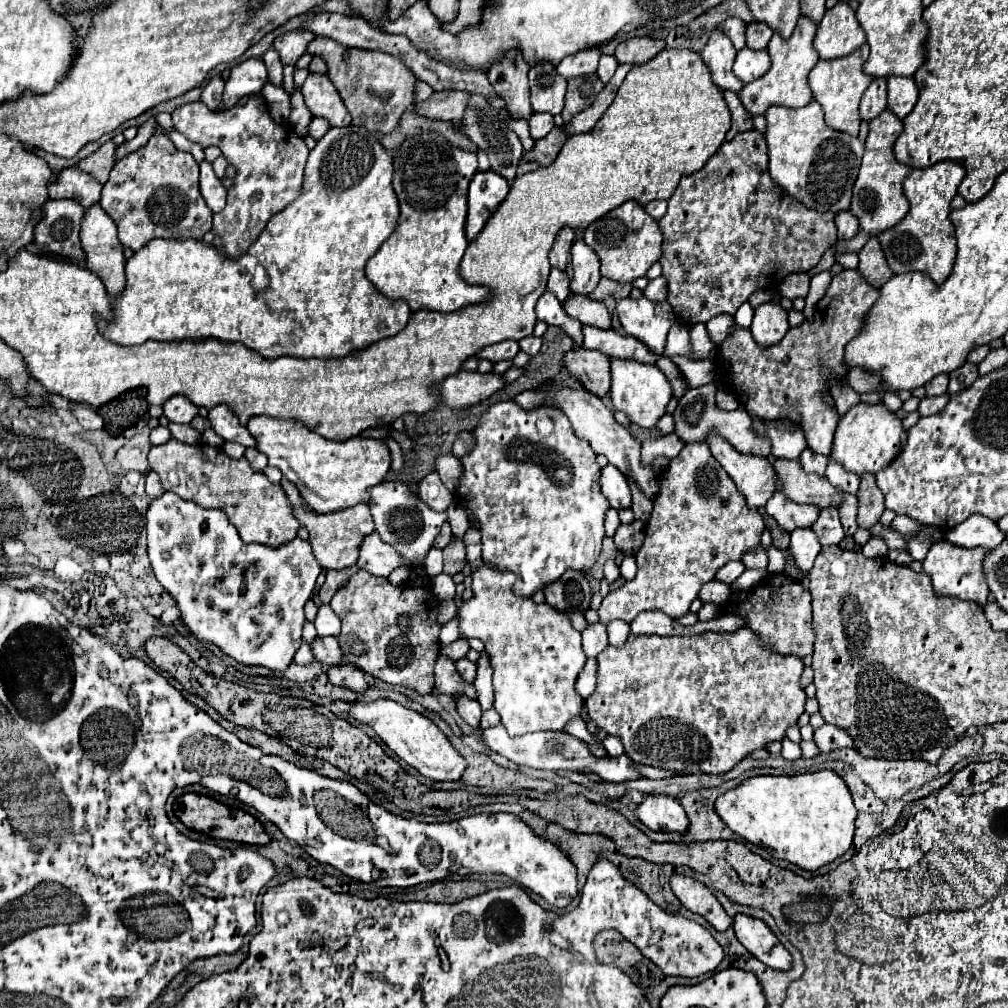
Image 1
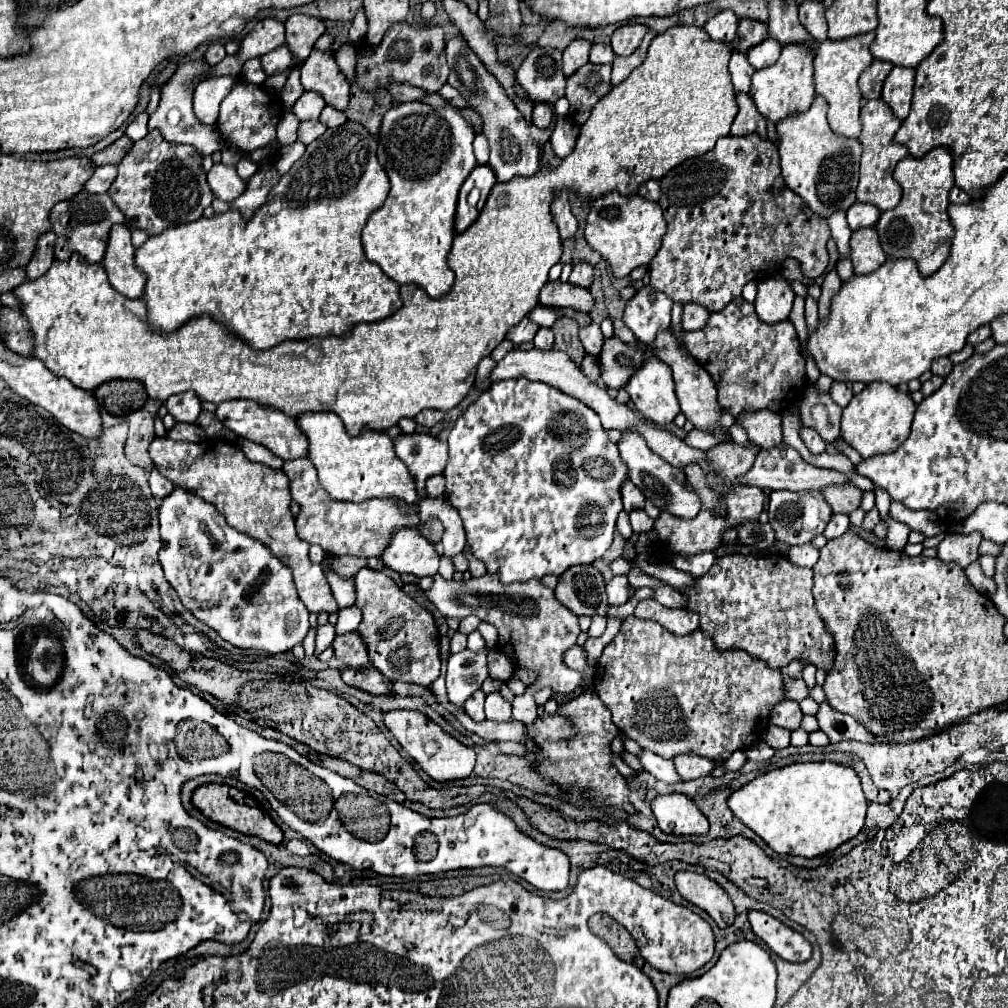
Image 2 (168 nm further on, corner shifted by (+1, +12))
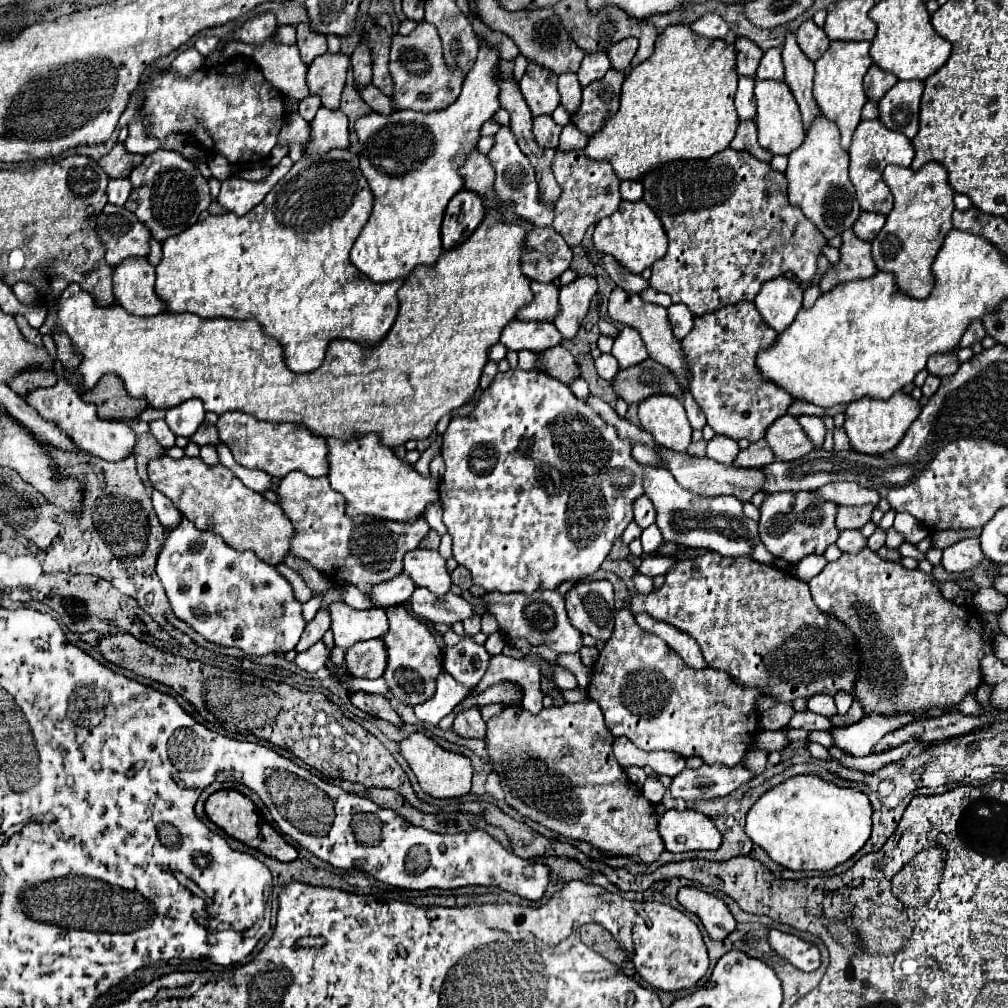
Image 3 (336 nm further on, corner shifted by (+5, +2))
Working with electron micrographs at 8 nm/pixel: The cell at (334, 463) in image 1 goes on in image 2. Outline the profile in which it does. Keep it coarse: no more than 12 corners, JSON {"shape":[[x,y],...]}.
{"shape":[[330,412],[298,420],[334,500],[418,500],[384,432],[350,438]]}

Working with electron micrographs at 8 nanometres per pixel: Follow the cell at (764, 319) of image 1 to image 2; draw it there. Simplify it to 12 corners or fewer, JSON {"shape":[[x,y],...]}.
{"shape":[[784,276],[758,282],[756,314],[768,324],[788,318],[796,294]]}

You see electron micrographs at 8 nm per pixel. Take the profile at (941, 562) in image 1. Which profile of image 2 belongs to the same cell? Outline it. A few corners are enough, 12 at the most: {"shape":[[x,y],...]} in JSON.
{"shape":[[946,534],[938,546],[942,562],[966,568],[978,560],[982,534]]}

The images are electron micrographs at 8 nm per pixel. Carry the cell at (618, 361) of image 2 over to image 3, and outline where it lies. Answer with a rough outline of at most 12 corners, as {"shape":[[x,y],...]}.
{"shape":[[654,360],[620,368],[612,388],[626,404],[652,394],[680,396]]}

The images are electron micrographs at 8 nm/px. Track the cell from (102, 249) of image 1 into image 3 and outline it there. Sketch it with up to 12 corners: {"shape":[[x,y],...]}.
{"shape":[[130,256],[116,264],[112,288],[130,314],[166,310],[154,296],[154,266]]}

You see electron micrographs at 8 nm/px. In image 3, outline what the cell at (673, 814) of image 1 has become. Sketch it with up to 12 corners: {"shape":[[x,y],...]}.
{"shape":[[666,810],[658,832],[670,852],[716,850],[714,822],[696,810]]}

